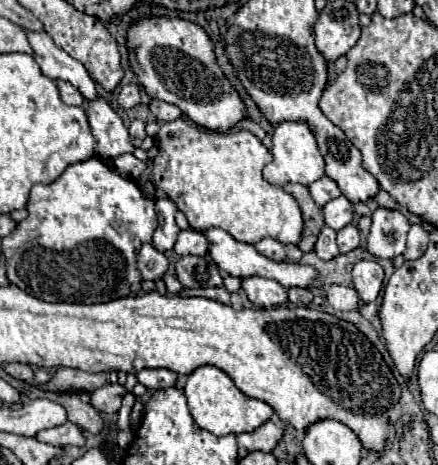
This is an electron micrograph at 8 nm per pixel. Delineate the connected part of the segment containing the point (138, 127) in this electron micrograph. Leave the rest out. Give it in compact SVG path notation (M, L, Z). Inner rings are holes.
M133 120L131 126L129 126L129 134L131 134L131 142L133 142L133 146L139 148L141 142L145 140L145 136L147 136L147 132L145 132L145 122L141 122L141 120Z

